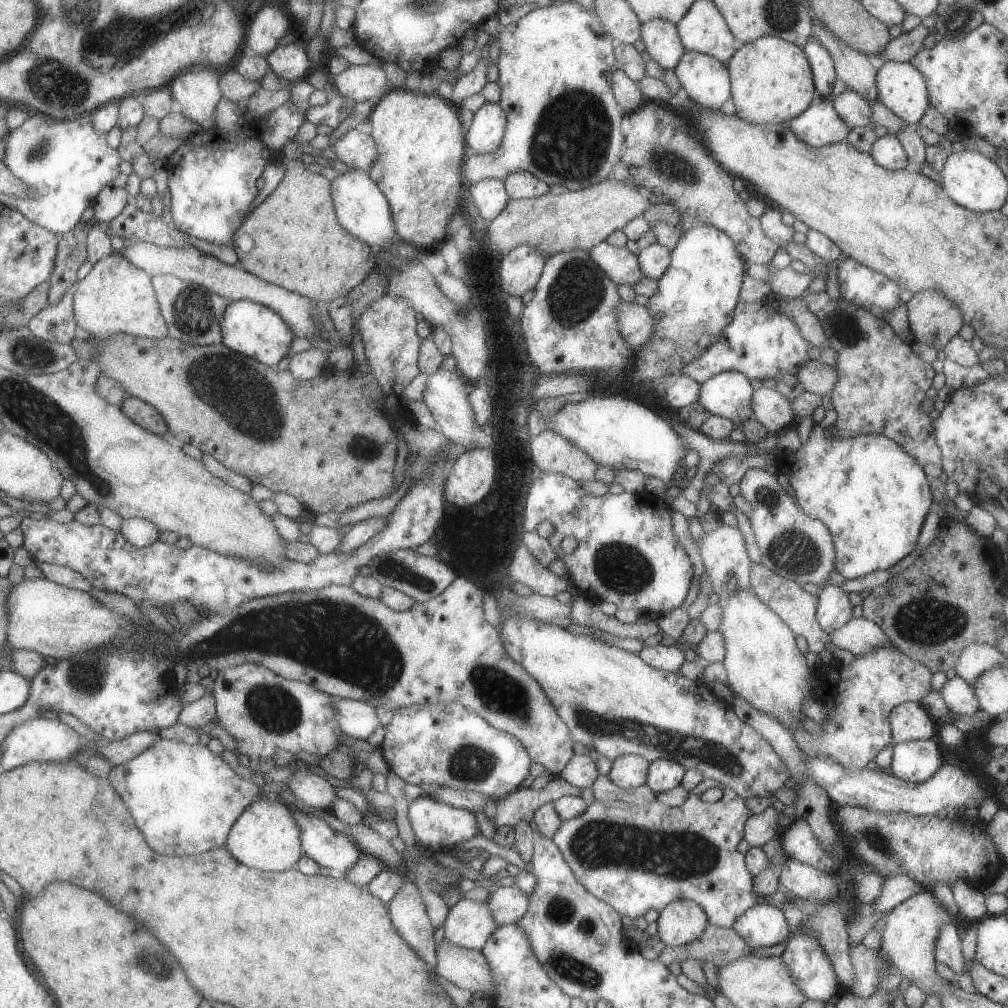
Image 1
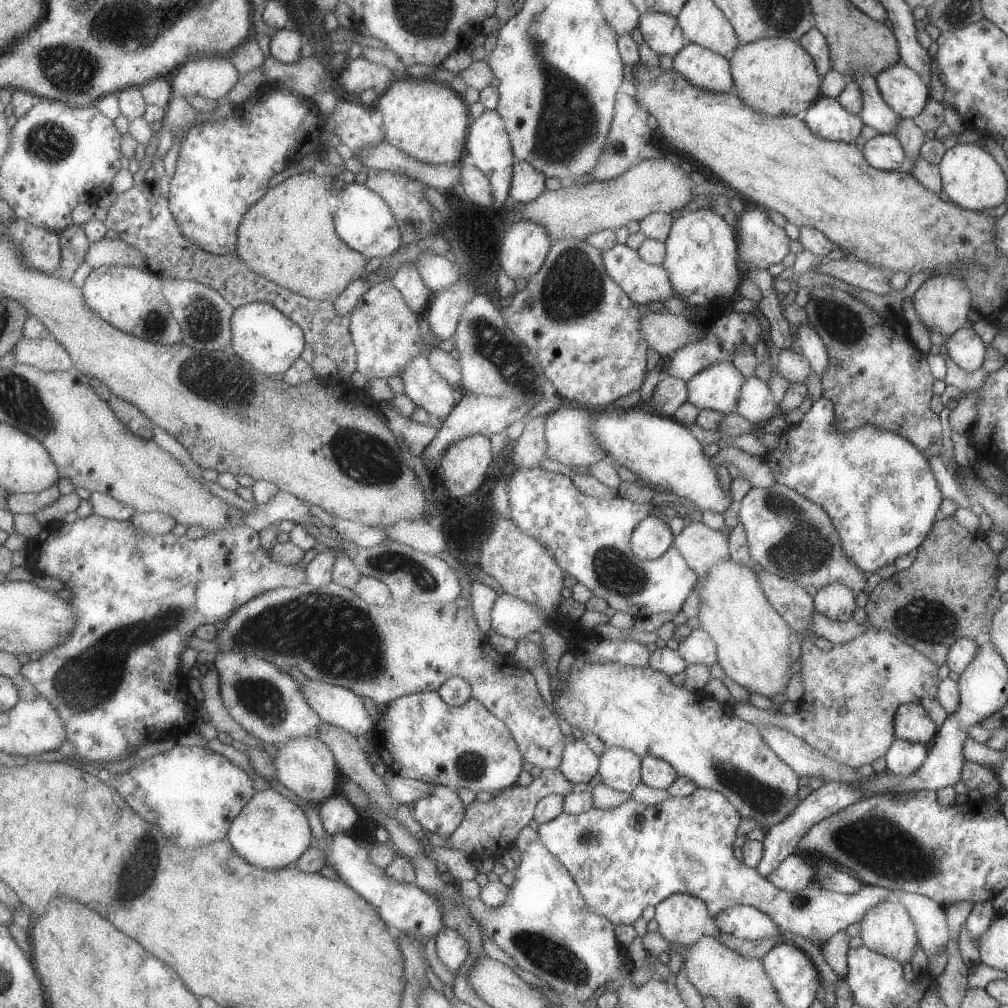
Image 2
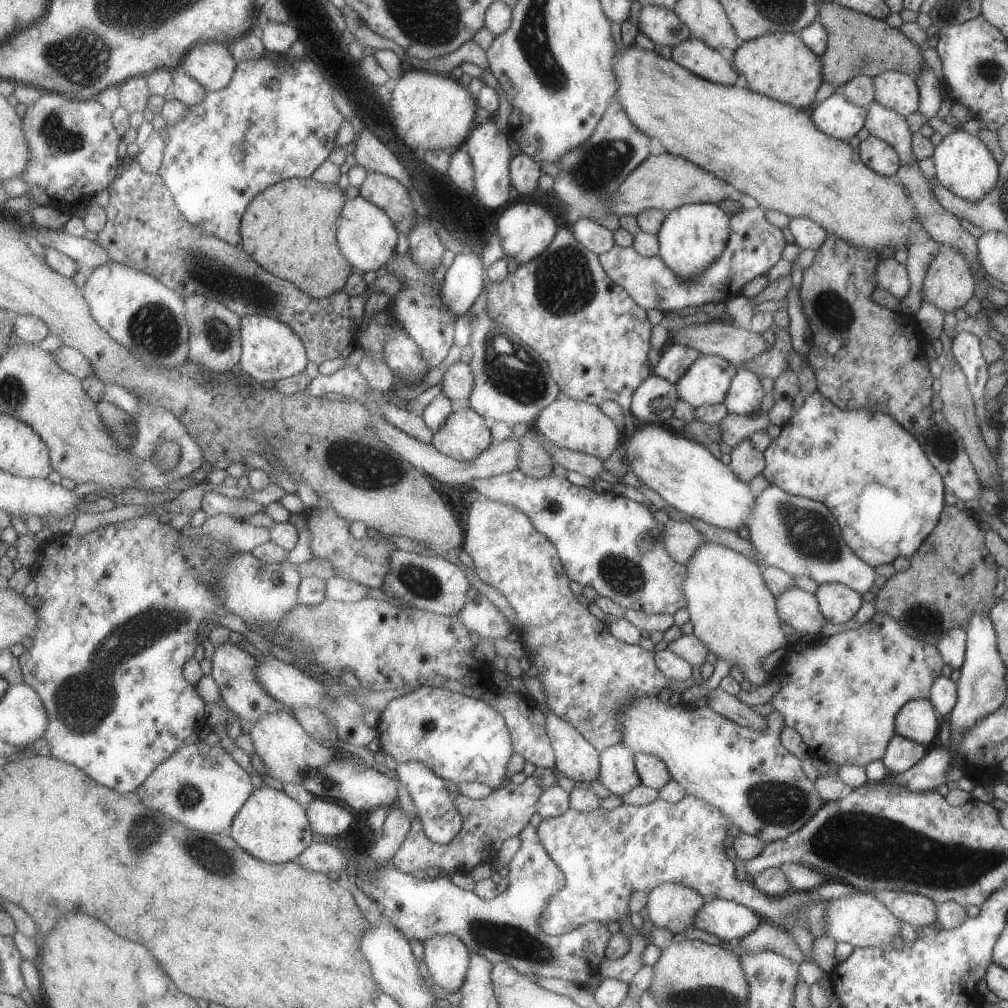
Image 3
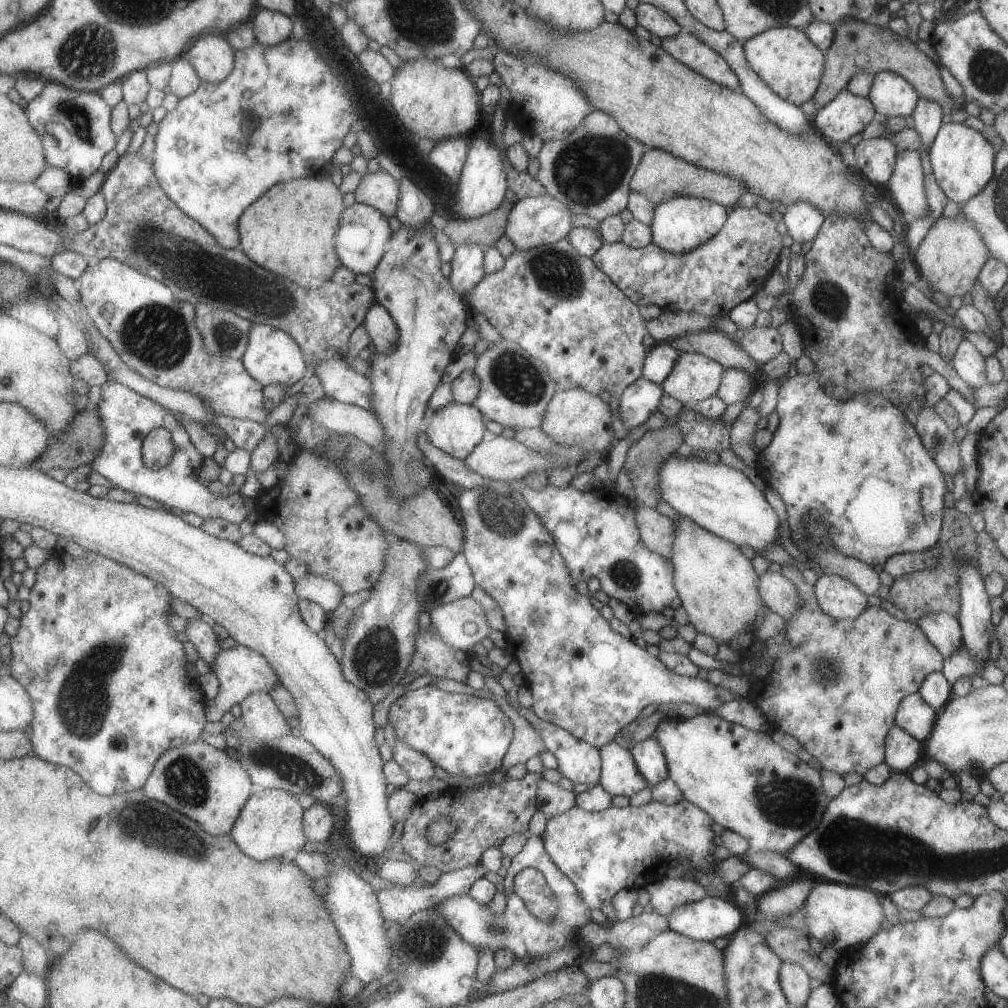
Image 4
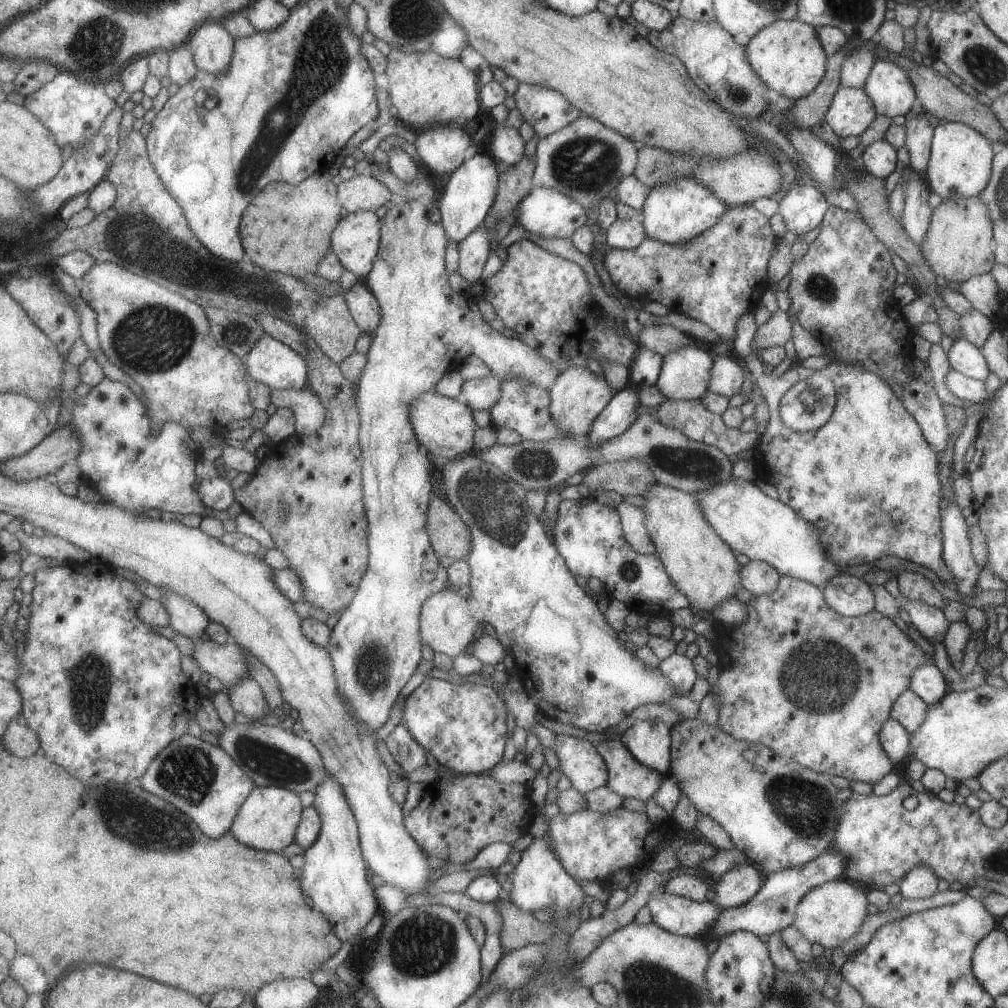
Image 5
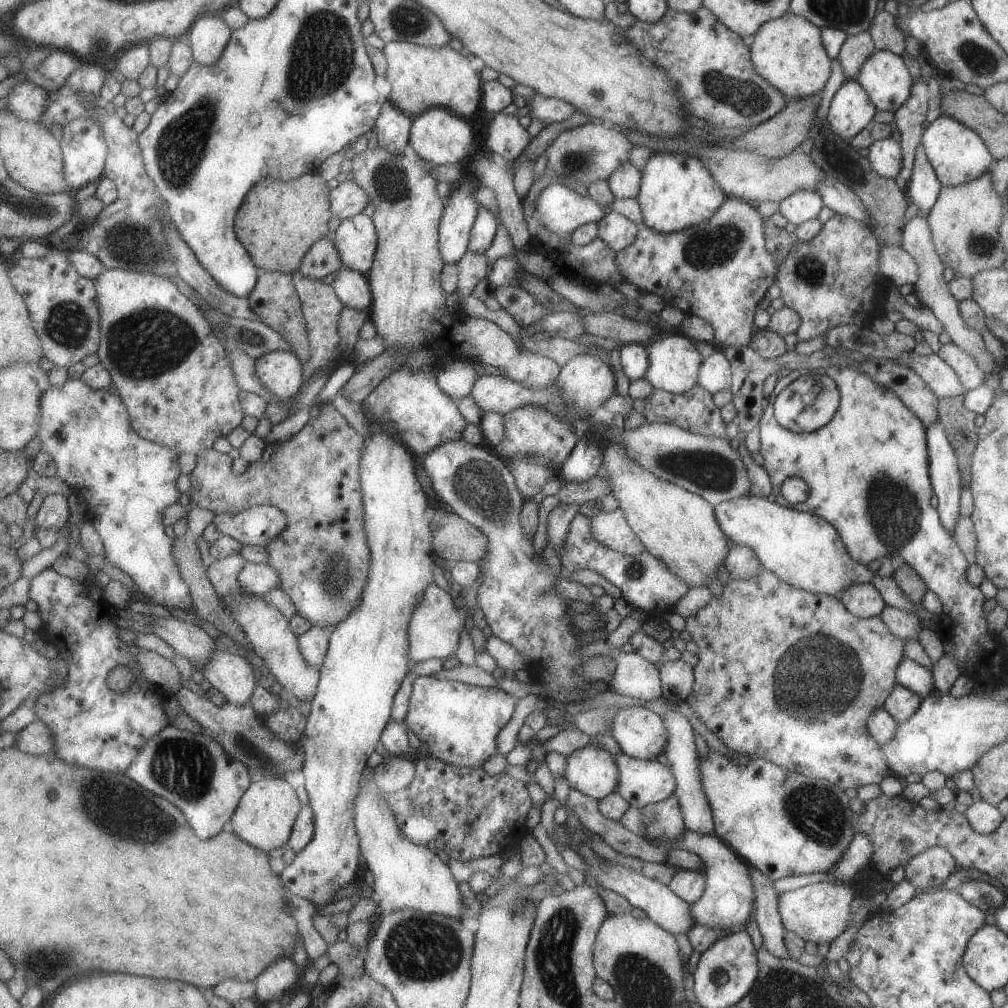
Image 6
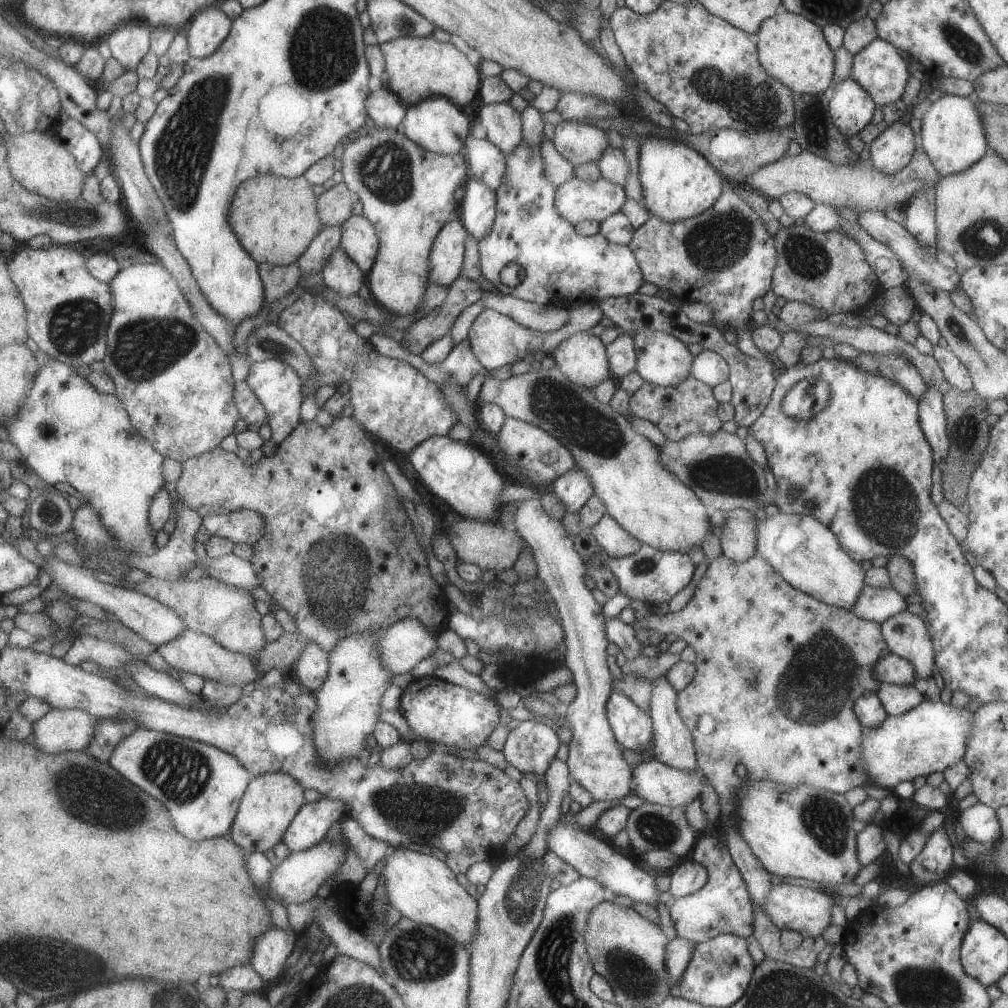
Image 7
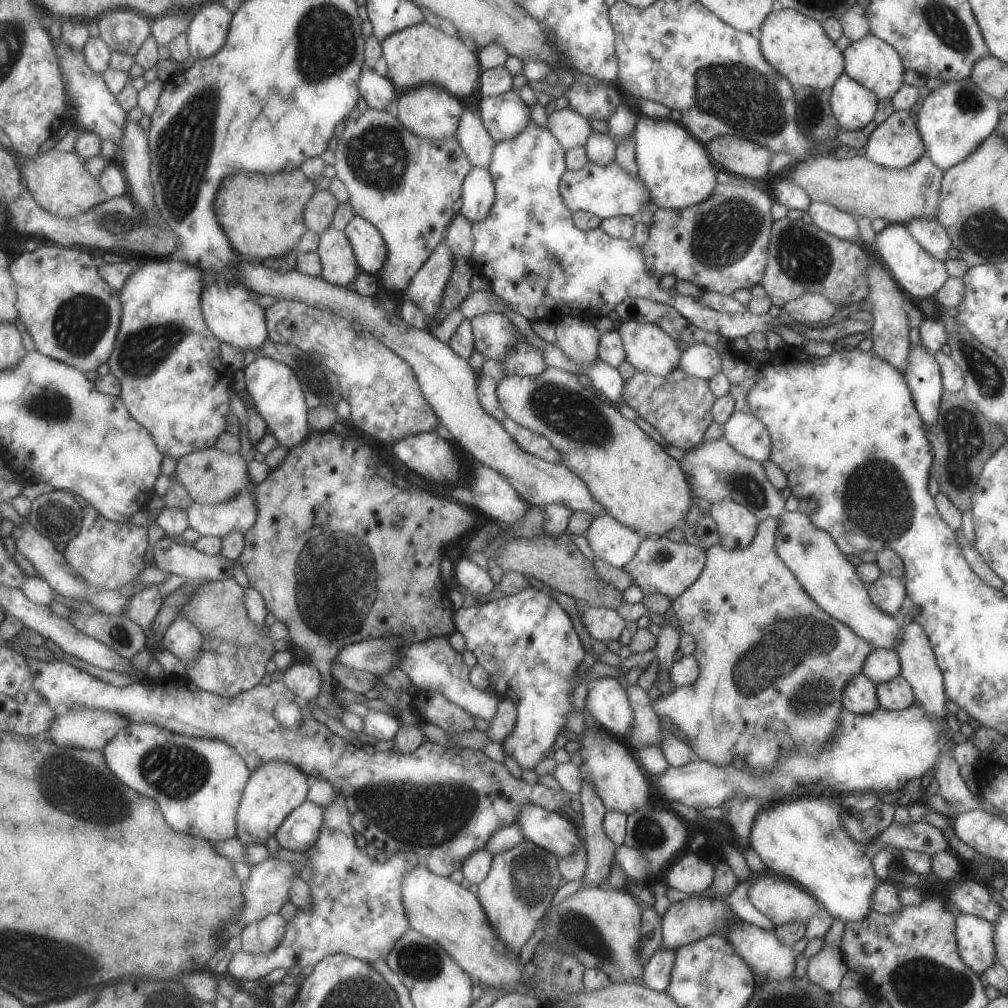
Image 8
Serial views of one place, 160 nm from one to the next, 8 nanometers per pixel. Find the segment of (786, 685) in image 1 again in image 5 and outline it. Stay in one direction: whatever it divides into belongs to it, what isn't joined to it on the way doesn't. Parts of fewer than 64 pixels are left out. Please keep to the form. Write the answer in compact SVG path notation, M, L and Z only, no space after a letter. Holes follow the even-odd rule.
M657 483L642 497L646 498L641 508L644 527L667 576L687 598L689 609L706 612L712 619L717 605L725 598L735 597L740 586L739 571L742 566L737 563L735 552L703 518L694 495Z

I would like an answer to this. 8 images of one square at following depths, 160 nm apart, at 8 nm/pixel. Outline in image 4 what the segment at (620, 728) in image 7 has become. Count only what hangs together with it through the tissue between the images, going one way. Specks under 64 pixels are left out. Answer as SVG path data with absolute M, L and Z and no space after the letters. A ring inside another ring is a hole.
M652 736L636 743L630 749L630 756L650 787L668 777L666 760L660 744Z

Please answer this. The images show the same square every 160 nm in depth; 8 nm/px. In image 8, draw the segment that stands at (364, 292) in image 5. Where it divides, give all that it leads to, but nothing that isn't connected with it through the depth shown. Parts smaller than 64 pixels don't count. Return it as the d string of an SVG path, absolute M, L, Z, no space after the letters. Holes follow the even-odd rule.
M330 227L320 235L317 250L323 264L323 276L335 286L353 287L361 269L345 230Z

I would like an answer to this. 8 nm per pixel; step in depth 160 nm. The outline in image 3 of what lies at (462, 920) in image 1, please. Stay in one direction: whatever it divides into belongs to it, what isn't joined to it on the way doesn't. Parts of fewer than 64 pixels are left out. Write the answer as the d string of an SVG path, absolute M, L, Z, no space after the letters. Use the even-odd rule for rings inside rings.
M454 934L437 935L424 944L425 957L433 983L449 992L459 991L467 981L472 962L470 948Z

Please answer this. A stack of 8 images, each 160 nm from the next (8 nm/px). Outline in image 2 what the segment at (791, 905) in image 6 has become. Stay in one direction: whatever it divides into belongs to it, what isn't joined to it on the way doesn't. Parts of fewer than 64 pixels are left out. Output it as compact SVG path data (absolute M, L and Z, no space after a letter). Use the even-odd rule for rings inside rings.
M883 901L870 911L867 910L860 923L861 933L859 937L862 944L869 950L898 963L909 962L909 958L918 944L918 938L911 917L900 902Z

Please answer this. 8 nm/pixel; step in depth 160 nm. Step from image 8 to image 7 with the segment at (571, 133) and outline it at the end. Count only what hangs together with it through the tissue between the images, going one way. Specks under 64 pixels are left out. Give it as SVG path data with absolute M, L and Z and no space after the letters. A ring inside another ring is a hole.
M561 121L554 126L552 143L555 150L571 166L596 162L610 146L604 130L595 125L577 121Z

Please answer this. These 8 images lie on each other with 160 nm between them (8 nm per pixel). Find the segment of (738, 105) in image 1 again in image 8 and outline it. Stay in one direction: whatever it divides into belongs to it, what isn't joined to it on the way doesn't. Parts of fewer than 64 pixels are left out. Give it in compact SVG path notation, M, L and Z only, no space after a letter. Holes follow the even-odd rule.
M778 5L760 26L759 49L765 61L791 84L816 90L831 89L844 73L844 58L834 41L825 35L821 23L802 16L795 10Z

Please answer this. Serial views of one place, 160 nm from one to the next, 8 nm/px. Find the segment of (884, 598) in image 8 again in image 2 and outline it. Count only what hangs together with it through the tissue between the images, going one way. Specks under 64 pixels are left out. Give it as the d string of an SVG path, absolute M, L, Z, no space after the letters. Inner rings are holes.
M831 583L817 589L813 596L814 610L825 618L847 622L855 610L854 592L839 583Z

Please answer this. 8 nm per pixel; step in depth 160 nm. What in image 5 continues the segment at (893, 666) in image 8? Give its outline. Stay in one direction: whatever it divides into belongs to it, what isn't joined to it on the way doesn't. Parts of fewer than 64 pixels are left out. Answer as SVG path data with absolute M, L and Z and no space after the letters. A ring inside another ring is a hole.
M935 665L914 669L908 686L927 705L940 701L949 691L948 679Z

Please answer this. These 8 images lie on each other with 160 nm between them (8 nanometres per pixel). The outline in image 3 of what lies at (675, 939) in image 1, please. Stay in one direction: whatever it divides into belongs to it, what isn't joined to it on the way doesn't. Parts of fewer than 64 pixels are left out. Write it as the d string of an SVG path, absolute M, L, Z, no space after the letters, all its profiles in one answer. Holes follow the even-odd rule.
M677 883L656 886L647 896L645 907L651 922L673 935L692 926L695 914L704 903L696 890Z

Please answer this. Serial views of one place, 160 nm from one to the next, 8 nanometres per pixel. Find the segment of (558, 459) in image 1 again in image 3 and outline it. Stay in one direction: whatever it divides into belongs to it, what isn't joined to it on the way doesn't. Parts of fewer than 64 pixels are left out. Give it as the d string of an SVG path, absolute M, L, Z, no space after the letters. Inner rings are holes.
M569 398L565 402L556 399L550 402L532 426L557 448L591 455L601 461L619 447L622 439L619 421L609 419L598 406Z

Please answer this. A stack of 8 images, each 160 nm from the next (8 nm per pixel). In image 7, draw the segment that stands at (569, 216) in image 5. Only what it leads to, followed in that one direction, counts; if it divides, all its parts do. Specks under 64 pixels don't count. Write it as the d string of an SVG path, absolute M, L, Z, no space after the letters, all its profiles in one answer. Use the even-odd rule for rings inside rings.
M573 176L555 189L554 207L569 224L577 224L580 220L600 223L617 212L625 199L623 188L606 178L586 183Z

